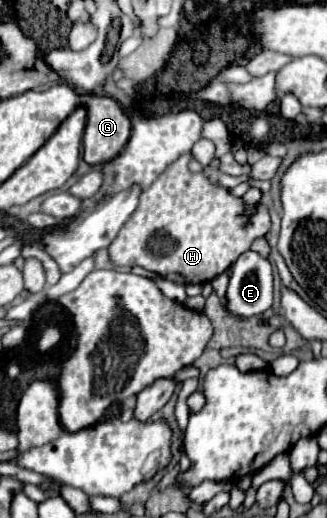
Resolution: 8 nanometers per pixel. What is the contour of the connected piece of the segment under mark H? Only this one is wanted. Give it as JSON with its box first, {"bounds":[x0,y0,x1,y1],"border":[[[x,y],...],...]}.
{"bounds":[109,153,271,285],"border":[[[191,153],[181,155],[175,163],[171,163],[163,171],[163,175],[159,175],[159,179],[151,187],[147,187],[141,193],[137,211],[123,225],[123,229],[119,231],[119,235],[115,237],[115,241],[109,247],[109,255],[115,265],[119,265],[119,267],[141,265],[149,271],[159,273],[161,277],[165,277],[169,281],[183,283],[183,285],[207,283],[213,277],[221,275],[223,271],[227,271],[229,265],[243,251],[247,251],[257,237],[267,235],[267,231],[271,229],[271,217],[269,217],[269,209],[263,203],[259,203],[259,207],[255,207],[257,211],[253,211],[249,215],[241,197],[235,197],[225,187],[211,183],[203,171],[193,173],[189,169],[189,163],[191,163]]]}

